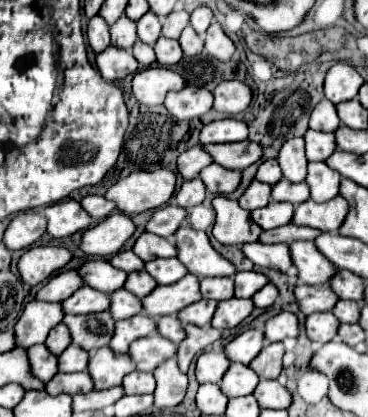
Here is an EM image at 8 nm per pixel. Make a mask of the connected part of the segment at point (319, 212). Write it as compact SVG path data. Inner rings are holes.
M340 195L326 203L316 203L316 201L308 199L294 209L292 221L296 225L306 225L306 227L314 227L320 231L336 233L344 221L346 213L348 213L348 203Z

